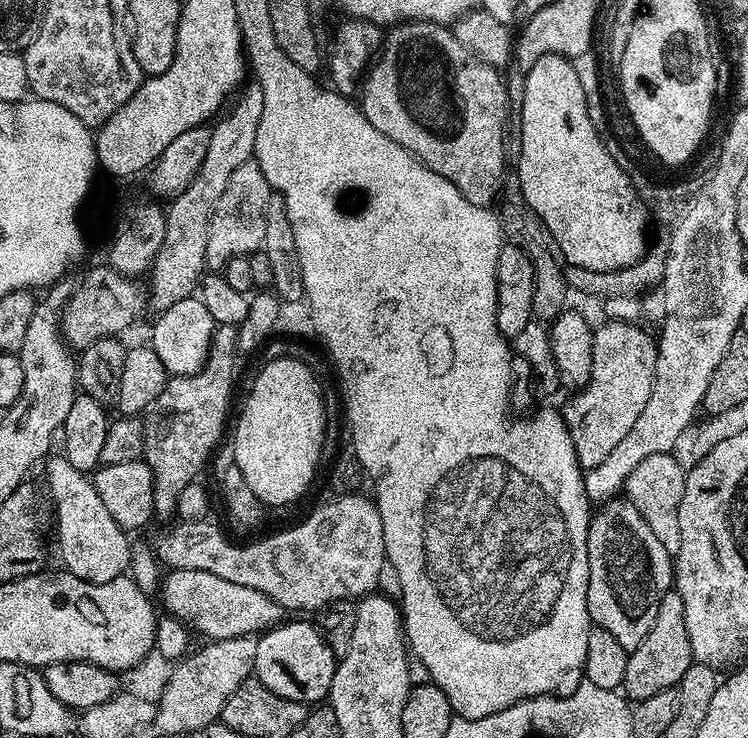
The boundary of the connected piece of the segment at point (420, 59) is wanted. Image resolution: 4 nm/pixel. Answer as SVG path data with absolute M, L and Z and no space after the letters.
M409 20L387 29L382 47L369 67L358 93L358 107L374 130L386 134L390 142L398 142L411 156L417 156L434 174L442 174L446 182L458 190L474 206L489 207L504 188L505 128L510 113L509 85L497 69L482 62L458 38L451 27L432 24L428 20Z

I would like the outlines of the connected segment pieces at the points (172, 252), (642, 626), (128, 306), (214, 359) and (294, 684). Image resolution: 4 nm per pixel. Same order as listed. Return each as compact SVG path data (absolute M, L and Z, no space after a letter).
M254 82L245 83L235 93L223 115L211 125L210 147L190 186L171 197L169 204L172 205L167 205L164 217L166 238L162 238L162 248L154 258L146 283L151 307L153 304L157 313L165 312L174 306L174 302L182 302L197 291L198 281L206 272L206 238L210 238L212 211L214 206L218 206L218 198L222 198L234 170L238 170L242 162L253 159L254 138L258 138L258 122L261 118L262 90Z
M627 498L609 500L597 512L600 513L597 516L595 513L591 517L588 526L588 619L595 627L602 630L610 630L610 634L614 634L614 638L618 638L619 645L631 650L644 641L646 634L650 634L650 630L654 626L654 618L658 618L658 606L662 606L662 598L673 587L674 556L673 553L666 550L666 546L662 546L662 542L658 542L658 538L654 538L654 533L650 530L650 526L646 526L640 511Z
M92 268L72 289L72 297L64 303L60 314L59 330L64 343L72 350L83 350L104 336L119 337L146 308L146 292L135 279L123 276L113 268Z
M222 324L212 333L212 345L208 348L206 362L194 374L189 376L172 376L168 384L154 398L147 412L143 413L144 421L144 455L142 459L148 463L152 471L154 482L153 513L162 519L173 519L178 506L178 494L186 490L186 486L197 479L196 476L204 468L204 463L217 451L216 443L224 432L224 423L228 420L228 407L232 404L232 375L236 372L235 356L238 356L236 347L235 324Z
M292 620L289 624L281 622L268 629L258 639L258 654L252 667L255 679L270 686L274 694L282 694L282 698L316 706L327 697L334 682L338 657L325 642L323 631L315 623L312 624L307 624L304 620Z

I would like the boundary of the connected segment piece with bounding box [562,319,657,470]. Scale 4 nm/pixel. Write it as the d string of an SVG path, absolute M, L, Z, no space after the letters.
M608 320L593 331L590 382L575 396L562 415L584 469L596 468L638 422L647 399L657 360L657 341L634 322Z

